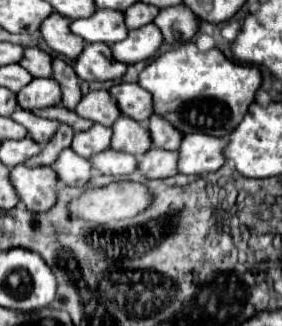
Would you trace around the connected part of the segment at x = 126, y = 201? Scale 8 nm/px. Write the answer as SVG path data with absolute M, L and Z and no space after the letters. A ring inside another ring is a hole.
M116 181L104 187L86 189L68 203L70 217L92 223L110 223L138 215L150 205L150 193L142 183Z

